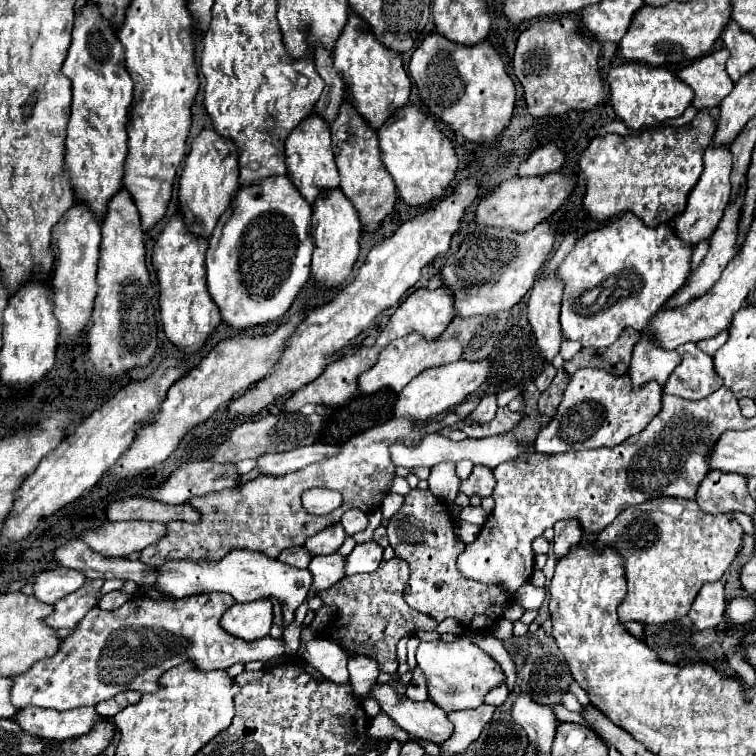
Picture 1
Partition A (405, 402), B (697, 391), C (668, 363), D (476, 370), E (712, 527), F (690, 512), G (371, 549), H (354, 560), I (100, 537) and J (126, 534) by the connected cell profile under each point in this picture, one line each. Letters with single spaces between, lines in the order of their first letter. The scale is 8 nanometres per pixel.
A D
B
C
E F
G H
I J

